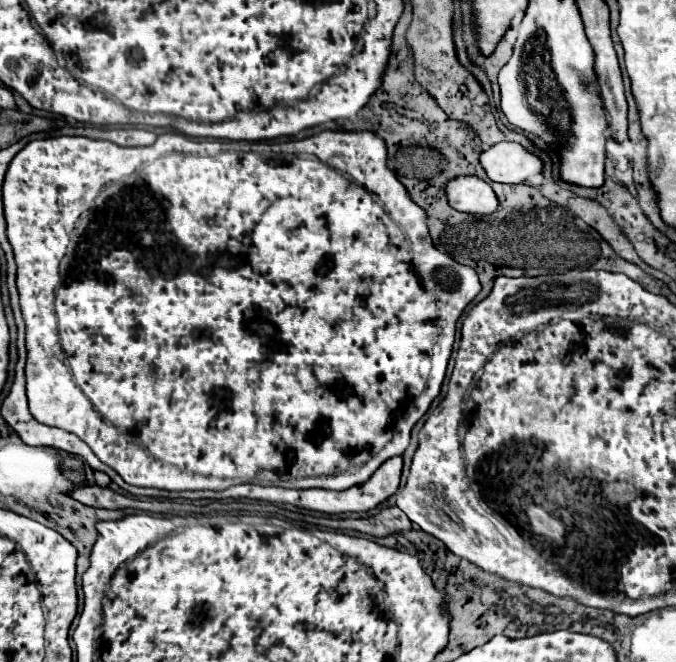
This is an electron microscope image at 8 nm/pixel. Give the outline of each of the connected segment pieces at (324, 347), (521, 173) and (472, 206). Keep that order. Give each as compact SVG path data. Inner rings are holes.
M146 127L157 134L157 142L147 148L117 146L109 140L85 136L57 136L29 142L7 168L3 210L7 240L17 264L19 306L27 330L25 378L31 414L47 426L77 434L127 484L135 486L225 490L233 484L251 483L298 490L347 490L367 482L383 462L409 446L412 428L439 395L453 350L455 324L467 304L481 292L477 274L469 266L461 266L451 256L435 250L427 234L423 208L407 198L405 186L385 164L385 142L371 132L323 130L303 140L273 142L269 146L267 142L259 142L247 152L243 142L219 142L190 137L169 128ZM105 186L111 188L113 200L103 202L105 198L99 198ZM71 234L75 234L77 242L71 242ZM81 248L99 256L99 268L91 262L79 264Z
M499 142L481 152L479 162L493 182L501 184L521 184L527 182L529 176L539 174L543 164L541 158L527 152L517 142Z
M457 176L445 184L449 204L459 212L469 214L491 214L497 206L495 192L491 186L477 176Z

